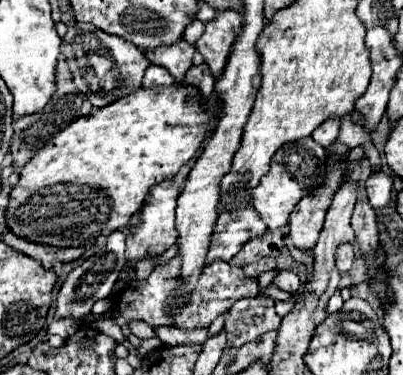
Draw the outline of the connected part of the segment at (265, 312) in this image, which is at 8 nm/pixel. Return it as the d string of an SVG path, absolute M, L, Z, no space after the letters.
M253 297L253 299L239 299L231 313L225 315L223 329L231 335L229 343L233 347L243 347L263 335L267 331L275 331L281 323L281 317L275 313L275 303L271 299Z

